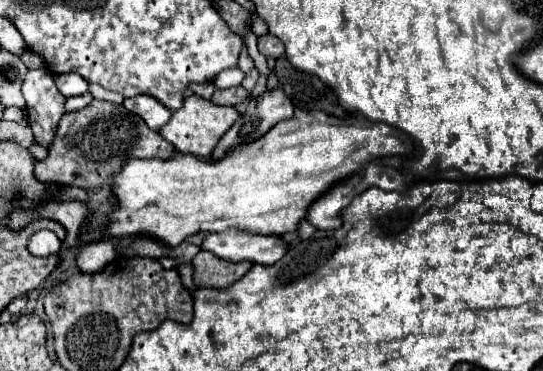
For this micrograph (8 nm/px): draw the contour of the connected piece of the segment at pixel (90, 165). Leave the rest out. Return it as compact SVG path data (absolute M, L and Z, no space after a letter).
M93 99L85 109L61 117L49 155L35 165L35 177L43 183L91 189L113 179L133 157L171 159L175 153L175 147L171 147L157 131L149 129L139 115L129 113L123 105Z

